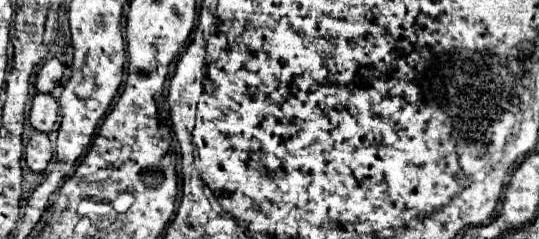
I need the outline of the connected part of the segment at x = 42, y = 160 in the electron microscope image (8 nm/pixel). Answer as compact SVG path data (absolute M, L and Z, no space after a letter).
M36 132L30 142L26 144L26 164L32 172L46 170L48 162L52 158L52 146L44 132Z

